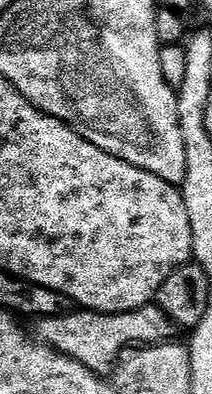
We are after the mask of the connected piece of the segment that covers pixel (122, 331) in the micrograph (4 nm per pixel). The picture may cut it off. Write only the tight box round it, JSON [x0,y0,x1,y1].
[38,303,177,374]

